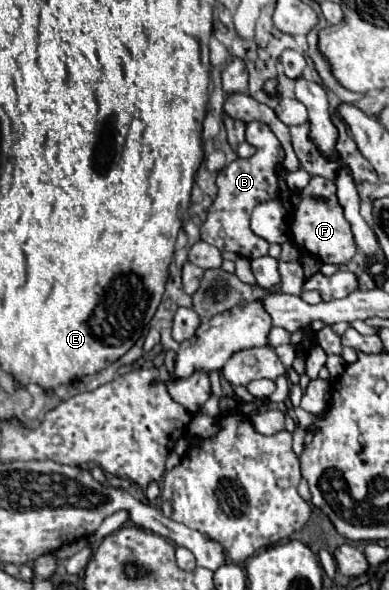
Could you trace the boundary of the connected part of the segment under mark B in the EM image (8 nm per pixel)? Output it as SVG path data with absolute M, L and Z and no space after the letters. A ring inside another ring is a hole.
M251 121L247 123L247 143L251 143L257 153L249 159L235 159L227 167L223 167L217 175L217 197L207 211L207 219L201 225L201 239L215 245L219 251L233 251L247 259L257 259L267 255L269 243L257 237L249 227L249 217L255 205L263 201L277 199L279 187L275 171L283 161L283 149L269 125Z

